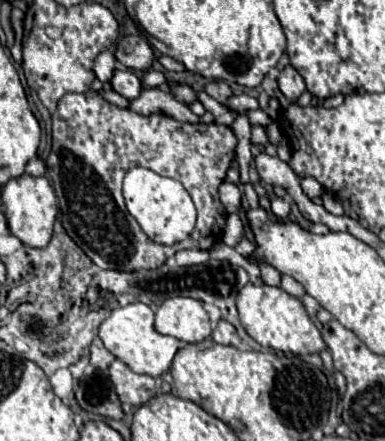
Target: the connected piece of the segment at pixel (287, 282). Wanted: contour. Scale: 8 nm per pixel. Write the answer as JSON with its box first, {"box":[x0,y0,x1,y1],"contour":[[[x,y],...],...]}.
{"box":[281,275,305,297],"contour":[[[281,275],[281,287],[289,293],[289,295],[293,295],[293,297],[301,297],[301,295],[305,295],[305,289],[301,287],[301,283],[297,283],[293,277],[289,277],[289,275]]]}

